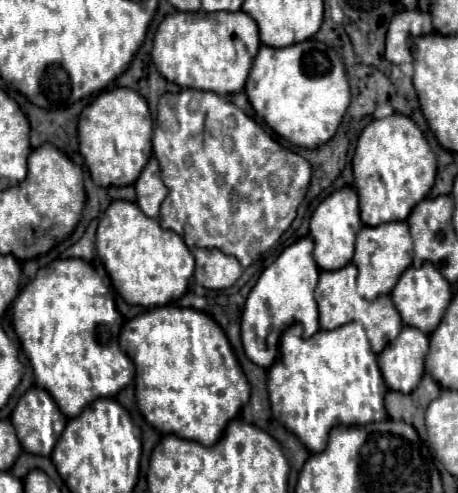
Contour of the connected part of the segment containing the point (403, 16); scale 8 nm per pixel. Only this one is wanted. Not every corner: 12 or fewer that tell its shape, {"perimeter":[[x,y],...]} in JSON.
{"perimeter":[[398,11],[388,27],[386,57],[410,63],[412,37],[432,33],[430,13]]}

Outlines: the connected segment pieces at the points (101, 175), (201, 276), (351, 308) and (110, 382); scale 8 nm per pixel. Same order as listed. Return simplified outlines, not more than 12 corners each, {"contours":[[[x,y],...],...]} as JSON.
{"contours":[[[102,91],[78,141],[96,185],[132,185],[152,155],[146,99]],[[192,249],[194,281],[228,289],[240,263],[218,249]],[[356,267],[320,271],[320,329],[368,327],[374,353],[402,329],[390,295],[356,293]],[[82,259],[12,303],[38,387],[66,417],[134,379],[124,323]]]}

